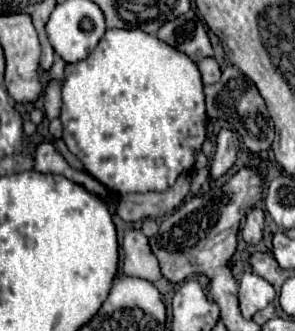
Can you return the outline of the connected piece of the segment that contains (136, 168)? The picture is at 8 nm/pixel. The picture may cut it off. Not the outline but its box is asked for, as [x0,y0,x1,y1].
[62,29,208,195]

